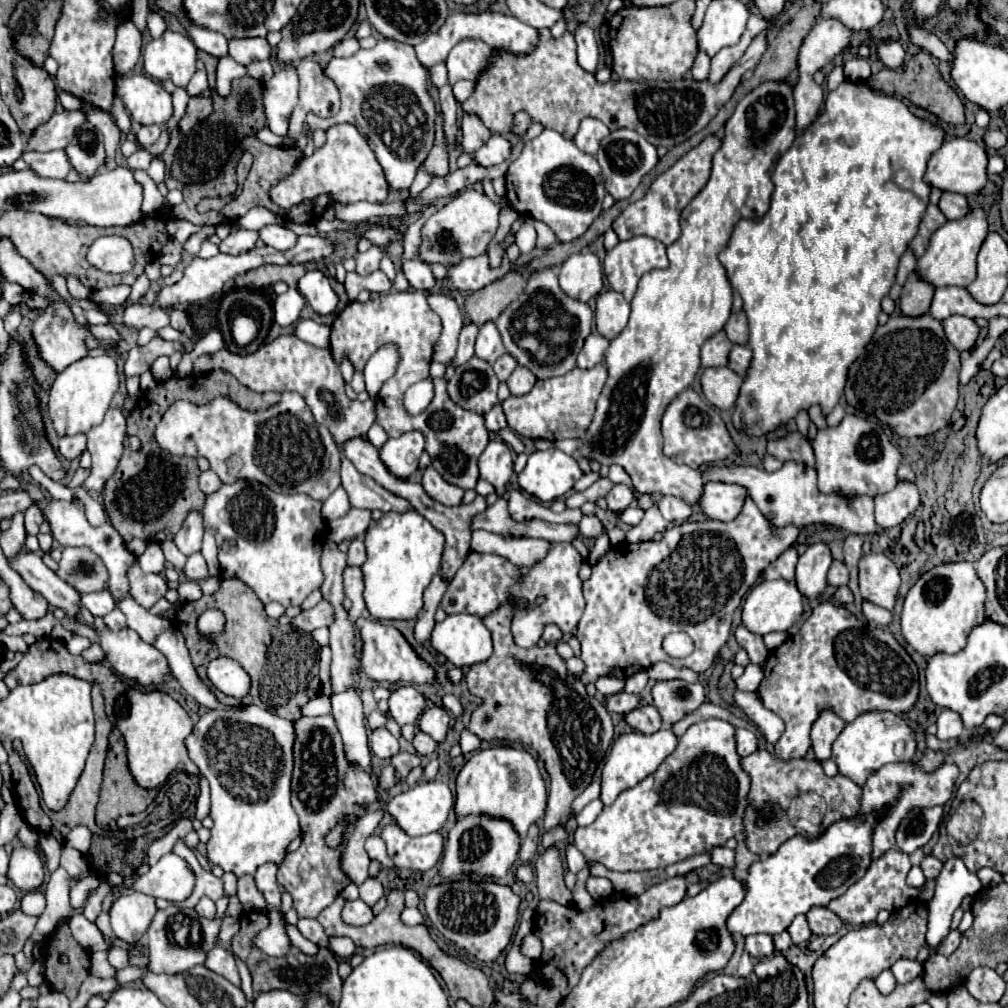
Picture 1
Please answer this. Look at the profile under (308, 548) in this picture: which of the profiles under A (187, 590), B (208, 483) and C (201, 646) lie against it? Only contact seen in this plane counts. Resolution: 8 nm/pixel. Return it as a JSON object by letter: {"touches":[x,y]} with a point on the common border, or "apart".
{"A":"apart","B":{"touches":[215,490]},"C":{"touches":[247,585]}}

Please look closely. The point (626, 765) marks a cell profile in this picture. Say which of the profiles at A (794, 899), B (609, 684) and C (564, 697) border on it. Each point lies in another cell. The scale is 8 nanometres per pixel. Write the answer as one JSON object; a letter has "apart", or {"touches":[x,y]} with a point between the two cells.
{"A":"apart","B":"apart","C":{"touches":[607,752]}}

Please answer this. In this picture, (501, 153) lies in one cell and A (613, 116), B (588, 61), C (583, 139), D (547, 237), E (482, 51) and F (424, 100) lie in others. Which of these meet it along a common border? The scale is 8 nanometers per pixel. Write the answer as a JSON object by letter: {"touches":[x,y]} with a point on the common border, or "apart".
{"A":{"touches":[498,133]},"B":"apart","C":"apart","D":"apart","E":"apart","F":"apart"}

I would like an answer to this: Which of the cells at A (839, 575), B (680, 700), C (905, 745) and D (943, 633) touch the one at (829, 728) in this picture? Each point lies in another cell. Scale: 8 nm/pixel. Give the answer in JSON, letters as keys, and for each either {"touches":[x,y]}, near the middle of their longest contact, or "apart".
{"A":"apart","B":"apart","C":{"touches":[835,740]},"D":"apart"}

